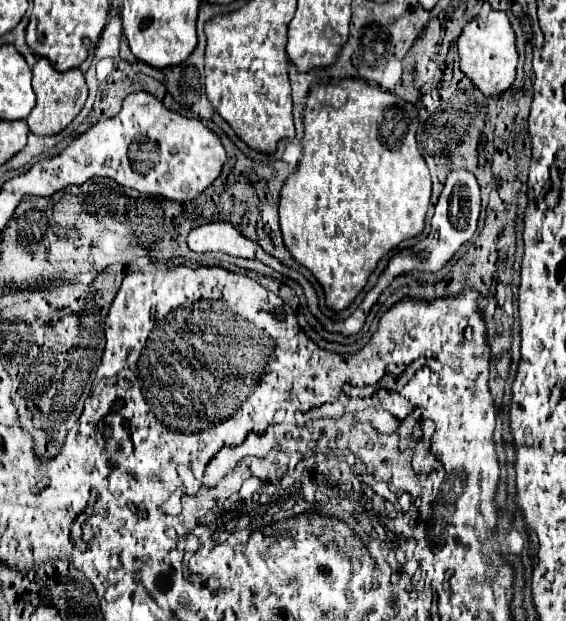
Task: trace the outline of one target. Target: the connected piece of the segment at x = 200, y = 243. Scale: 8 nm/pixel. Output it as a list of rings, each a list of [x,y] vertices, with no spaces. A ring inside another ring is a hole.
[[[216,221],[216,223],[194,227],[188,233],[186,243],[196,253],[220,251],[220,253],[244,257],[244,259],[254,259],[258,251],[258,243],[246,239],[236,227],[232,227],[226,221]]]

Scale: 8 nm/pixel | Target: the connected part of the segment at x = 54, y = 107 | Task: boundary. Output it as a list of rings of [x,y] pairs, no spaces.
[[[38,59],[36,65],[32,67],[32,87],[38,97],[36,107],[30,111],[26,117],[28,127],[34,135],[56,135],[60,133],[66,125],[74,121],[74,117],[82,111],[86,103],[86,81],[80,69],[70,69],[70,71],[56,71],[48,59]]]

